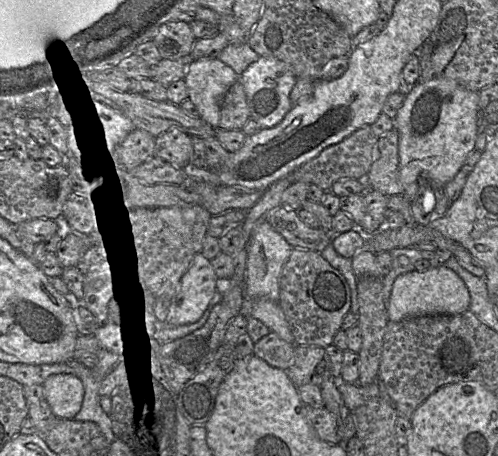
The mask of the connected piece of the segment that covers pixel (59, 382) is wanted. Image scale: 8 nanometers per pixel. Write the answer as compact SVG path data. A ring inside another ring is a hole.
M54 373L41 384L43 399L59 419L73 419L81 409L83 385L73 374Z

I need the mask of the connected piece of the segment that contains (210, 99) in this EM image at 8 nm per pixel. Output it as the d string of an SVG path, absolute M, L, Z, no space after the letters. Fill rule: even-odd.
M218 58L197 59L190 61L183 80L188 99L196 106L199 118L217 129L222 100L239 76Z

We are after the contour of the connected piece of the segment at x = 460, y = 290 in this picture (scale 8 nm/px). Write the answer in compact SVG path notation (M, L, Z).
M445 265L430 266L425 271L413 270L396 277L388 300L390 321L427 315L455 315L469 310L470 294L460 276Z

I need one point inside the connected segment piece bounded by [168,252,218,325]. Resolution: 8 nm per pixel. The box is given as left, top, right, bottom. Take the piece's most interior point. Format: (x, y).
(198, 285)

